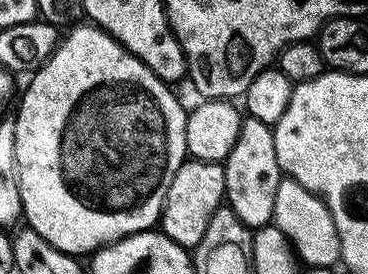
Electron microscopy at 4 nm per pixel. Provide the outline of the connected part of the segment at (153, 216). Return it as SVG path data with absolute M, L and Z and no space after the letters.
M78 25L69 32L70 36L66 35L64 41L60 42L56 52L47 61L36 74L33 76L34 79L30 83L30 88L26 91L26 96L22 99L22 108L16 113L16 157L20 161L20 189L22 190L22 196L24 197L24 219L28 224L28 227L35 230L45 241L48 241L49 245L54 246L62 254L83 257L93 256L95 253L102 250L104 247L109 247L112 243L118 243L121 239L127 239L133 235L139 235L145 231L153 231L162 222L162 210L166 204L166 198L168 197L168 189L172 189L172 181L176 181L176 173L180 173L180 169L188 161L186 153L186 120L188 118L187 108L182 108L182 103L173 95L171 84L166 83L160 77L156 77L156 73L152 69L148 69L148 65L144 65L139 61L135 55L128 53L122 48L114 38L107 33L107 31L101 31L98 27L93 25Z

